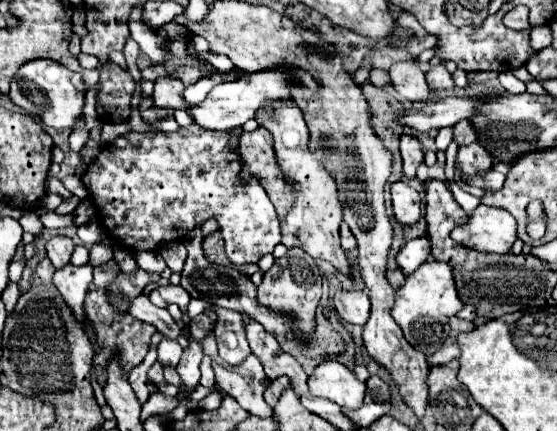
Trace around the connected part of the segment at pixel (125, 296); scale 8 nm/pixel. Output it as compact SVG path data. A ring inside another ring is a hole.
M137 268L131 274L117 274L117 278L107 286L109 306L119 314L129 312L131 300L141 296L151 282L159 282L159 278L159 272L147 272L143 268Z

